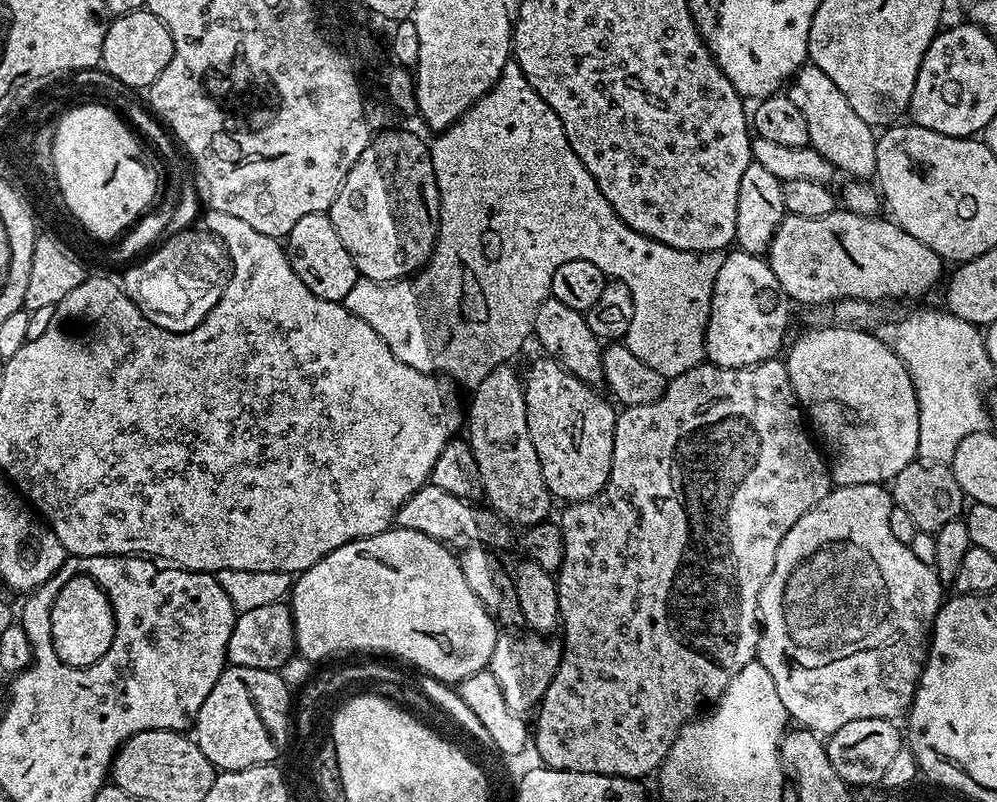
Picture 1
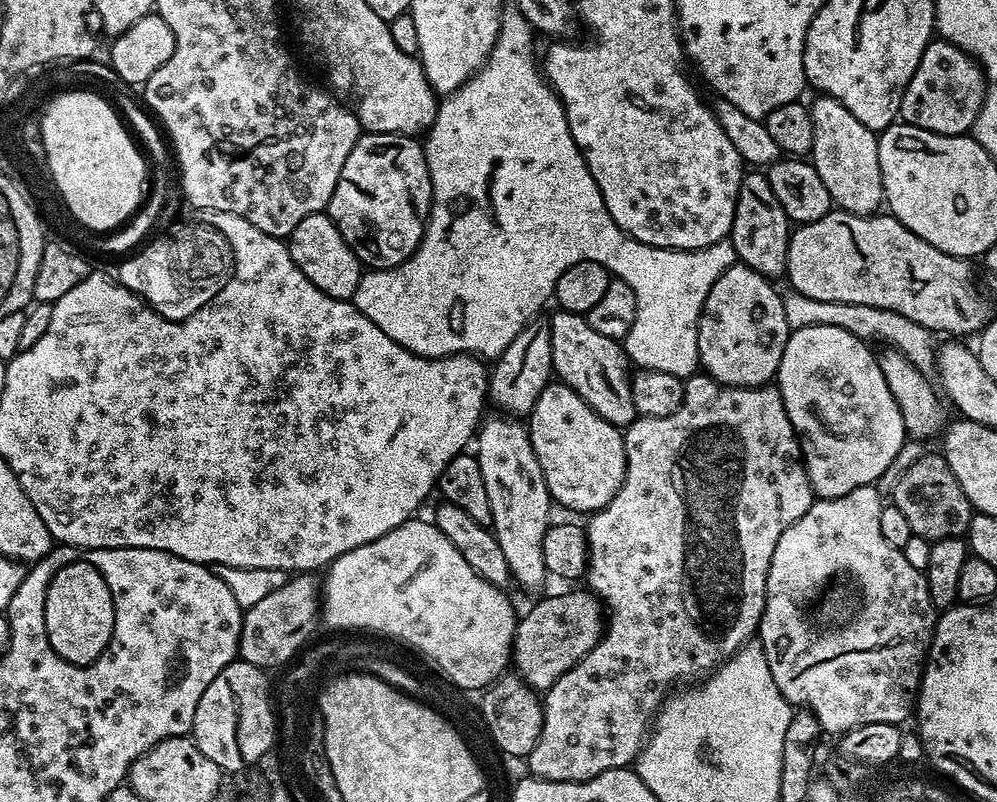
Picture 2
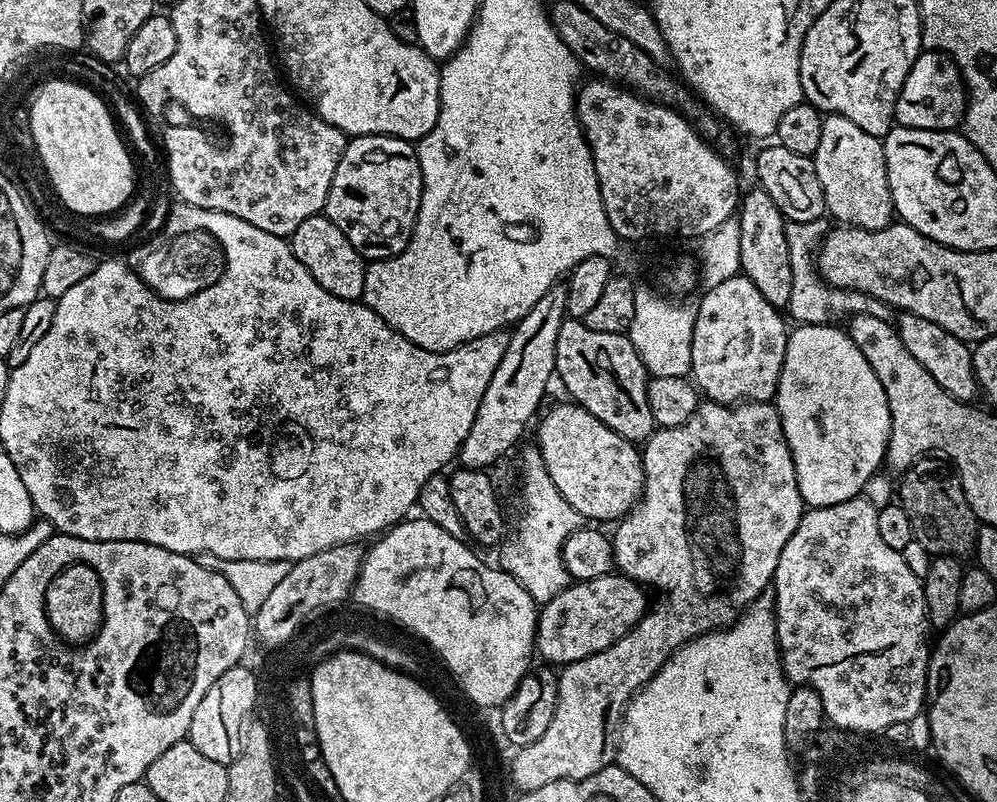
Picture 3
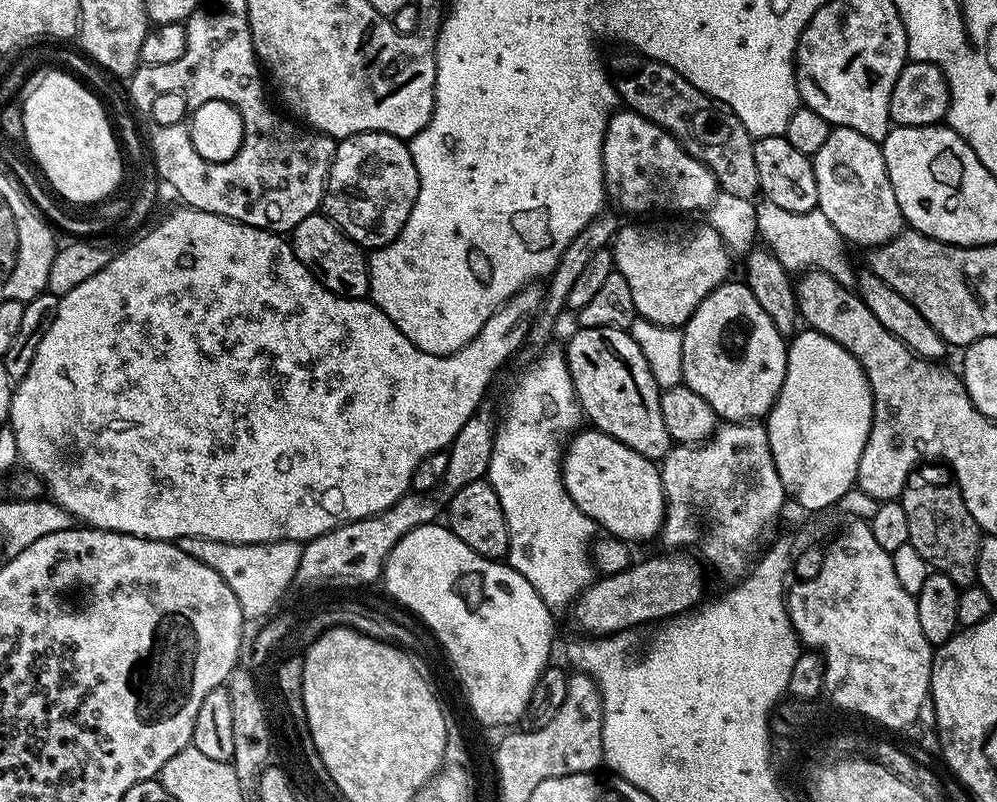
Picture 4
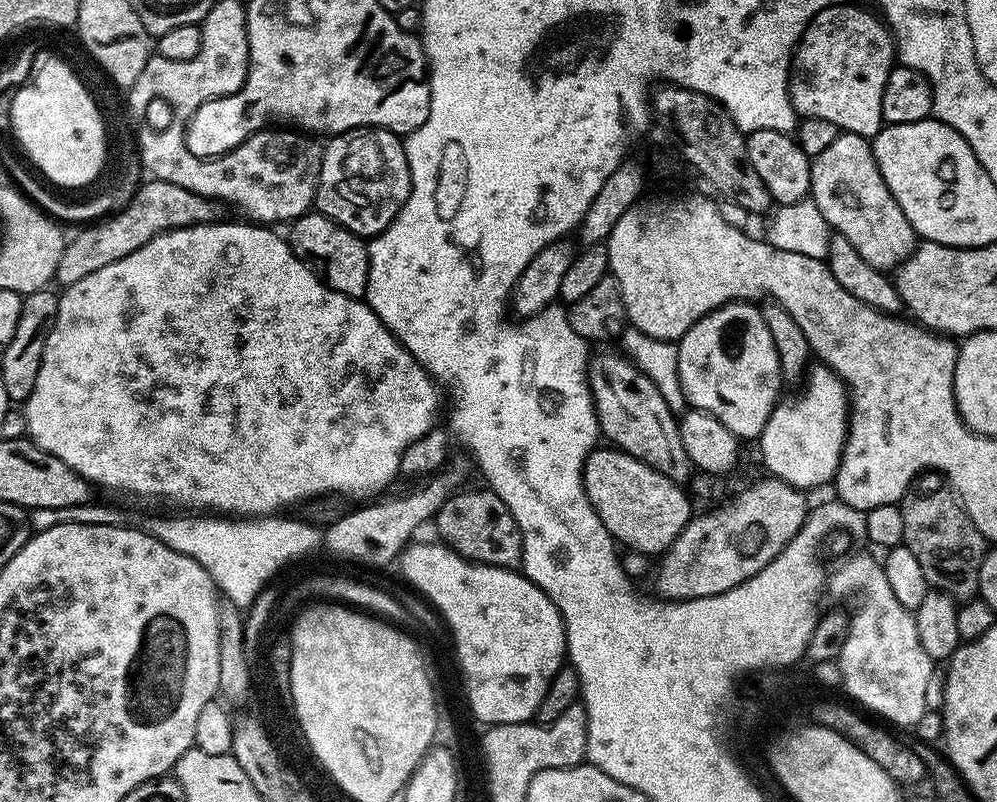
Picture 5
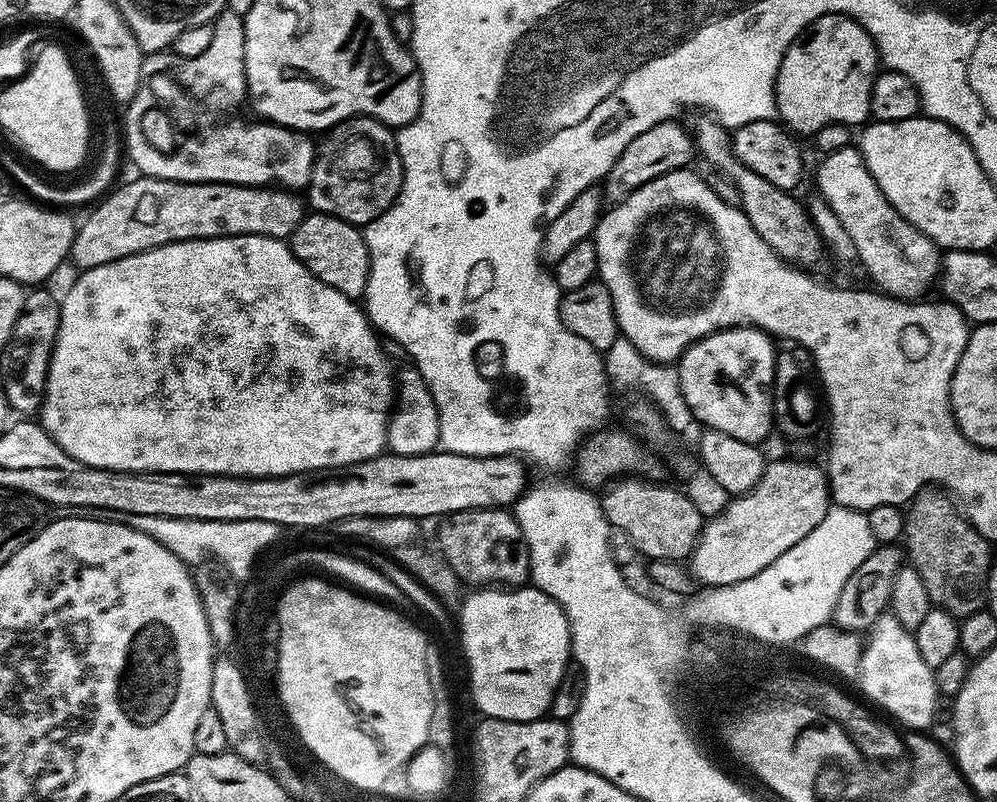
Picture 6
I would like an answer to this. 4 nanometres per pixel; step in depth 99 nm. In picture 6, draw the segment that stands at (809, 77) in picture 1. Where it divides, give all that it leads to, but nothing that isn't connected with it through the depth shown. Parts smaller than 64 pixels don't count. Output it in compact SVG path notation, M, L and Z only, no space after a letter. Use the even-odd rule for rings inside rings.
M849 146L842 150L834 150L821 160L824 161L816 172L816 184L820 187L817 188L818 194L823 200L830 202L830 210L834 210L834 214L838 214L838 218L842 221L842 226L846 226L850 234L850 242L854 242L858 250L859 267L864 267L868 271L869 278L876 283L873 285L889 296L911 301L923 297L920 295L931 284L933 287L937 283L942 263L941 249L929 236L923 236L913 224L906 222L906 218L902 218L898 210L894 210L894 206L890 206L886 194L882 194L878 182L874 182L859 147Z

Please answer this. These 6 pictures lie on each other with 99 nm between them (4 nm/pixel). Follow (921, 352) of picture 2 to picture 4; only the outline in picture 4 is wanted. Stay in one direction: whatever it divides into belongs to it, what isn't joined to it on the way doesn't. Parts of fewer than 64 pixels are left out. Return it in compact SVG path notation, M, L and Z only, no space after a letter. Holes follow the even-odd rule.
M769 200L759 201L754 216L756 228L769 251L778 258L778 262L789 272L804 272L807 270L826 272L838 281L844 288L853 289L857 273L853 271L846 258L846 242L838 234L820 209L794 214L793 211L783 210Z

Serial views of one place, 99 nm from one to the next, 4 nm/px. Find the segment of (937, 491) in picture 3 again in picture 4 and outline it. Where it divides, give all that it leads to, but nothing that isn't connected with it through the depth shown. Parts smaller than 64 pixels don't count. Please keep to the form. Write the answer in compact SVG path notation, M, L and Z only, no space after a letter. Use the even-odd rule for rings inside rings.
M916 484L905 487L898 499L910 525L908 543L922 556L929 569L946 574L959 589L976 584L978 570L978 546L981 531L974 514L966 506L959 487L949 484Z

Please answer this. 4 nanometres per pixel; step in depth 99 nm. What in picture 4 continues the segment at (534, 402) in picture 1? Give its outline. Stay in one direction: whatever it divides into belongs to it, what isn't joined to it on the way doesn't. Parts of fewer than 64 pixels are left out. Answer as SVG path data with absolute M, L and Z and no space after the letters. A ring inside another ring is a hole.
M577 431L564 449L562 471L570 498L609 537L627 542L657 539L664 526L666 507L657 461L648 460L602 431L584 431Z

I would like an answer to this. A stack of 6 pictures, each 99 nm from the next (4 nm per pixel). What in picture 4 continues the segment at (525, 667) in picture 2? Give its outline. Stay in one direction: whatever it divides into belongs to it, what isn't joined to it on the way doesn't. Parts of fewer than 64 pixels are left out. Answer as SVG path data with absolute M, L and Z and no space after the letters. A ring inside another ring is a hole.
M684 550L669 552L672 552L669 556L652 556L649 560L642 561L641 564L633 563L630 568L613 576L601 575L599 579L589 584L587 590L576 597L574 607L571 609L577 626L584 631L581 633L592 638L607 638L627 633L632 630L628 628L636 628L639 624L648 624L651 620L664 622L695 609L701 603L700 591L704 588L704 576L700 573L701 561L695 555Z

